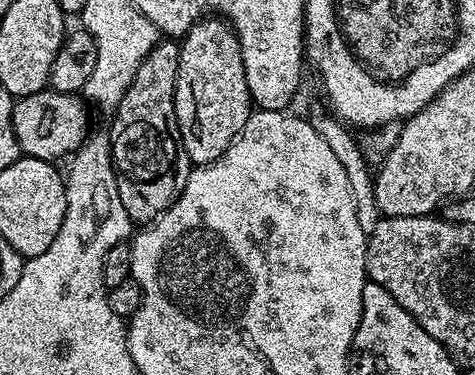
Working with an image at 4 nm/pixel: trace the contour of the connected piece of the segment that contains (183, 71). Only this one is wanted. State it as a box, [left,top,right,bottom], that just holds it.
[173,21,251,167]

